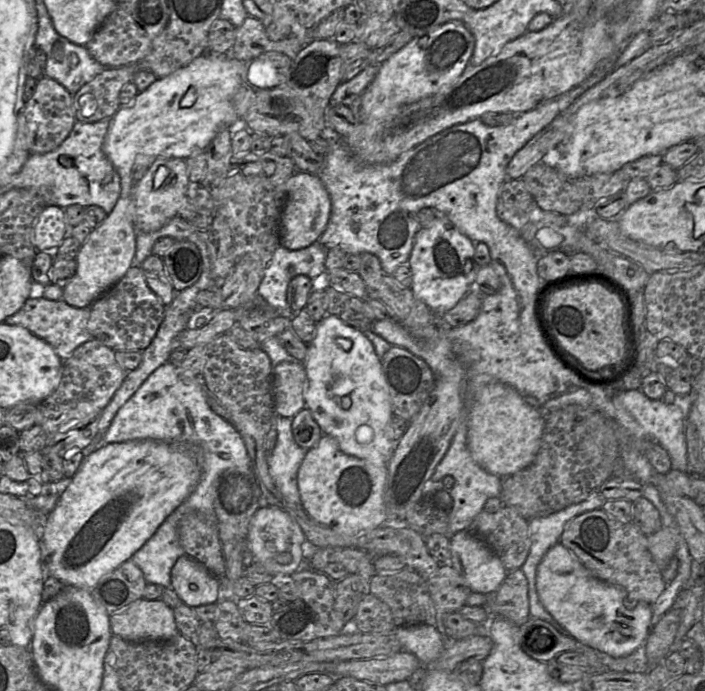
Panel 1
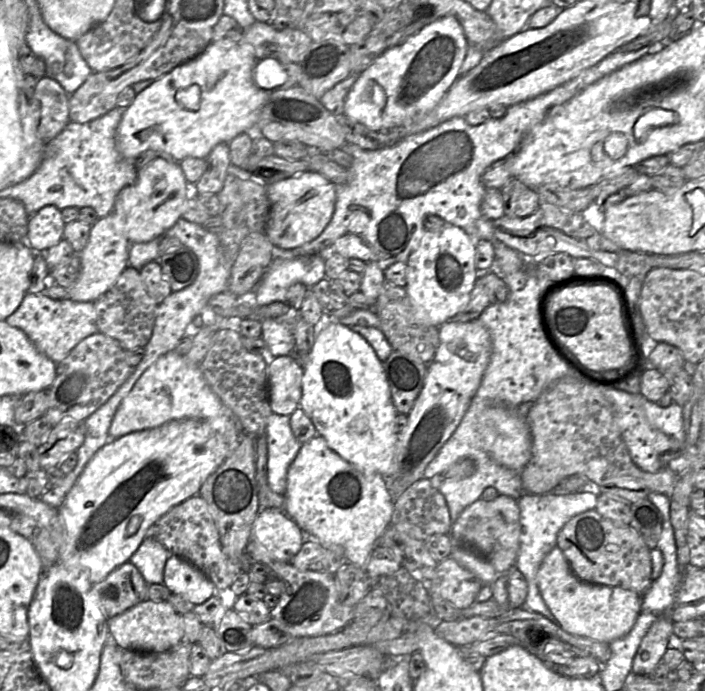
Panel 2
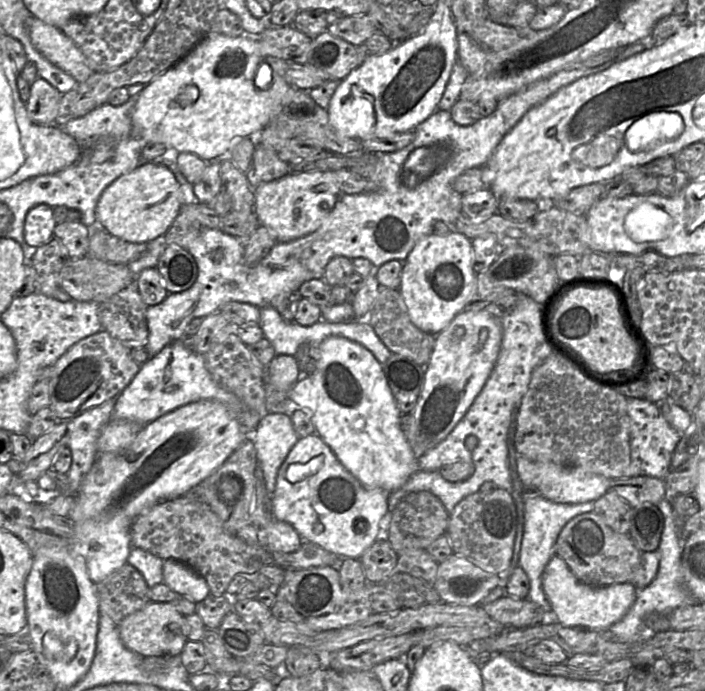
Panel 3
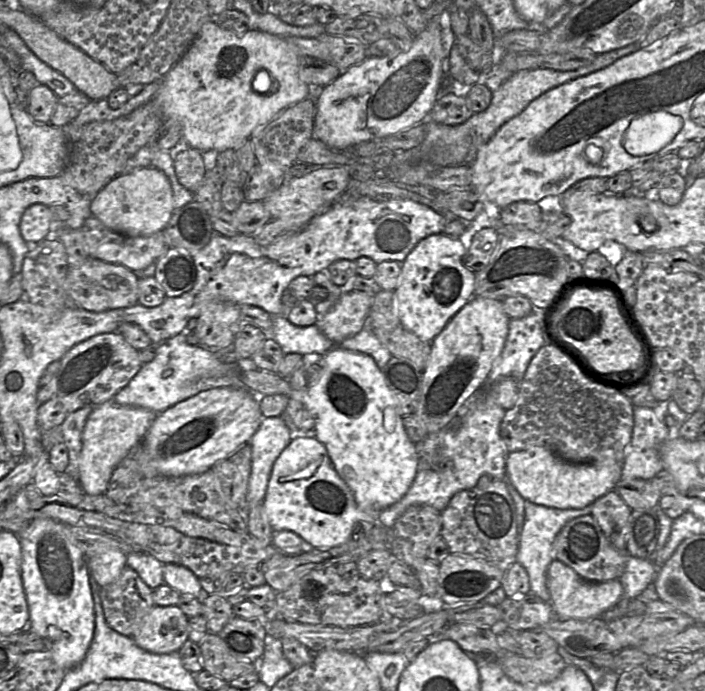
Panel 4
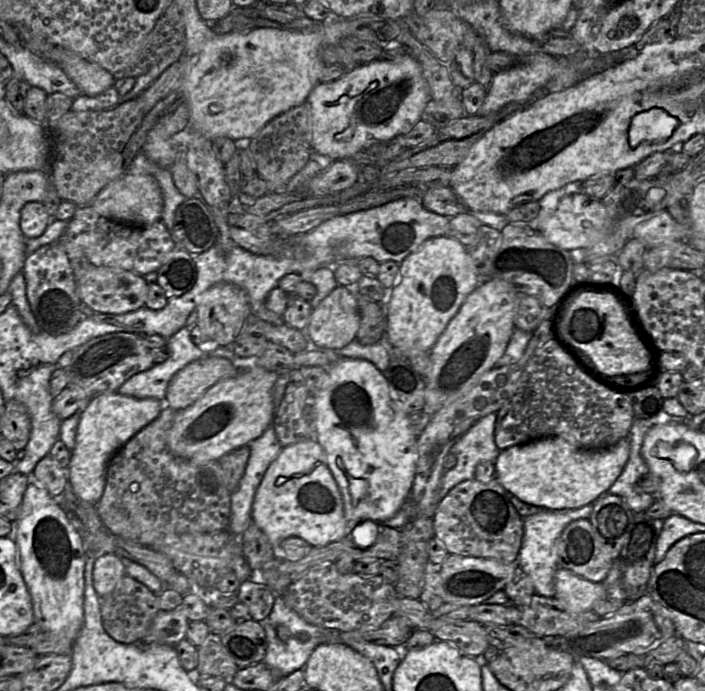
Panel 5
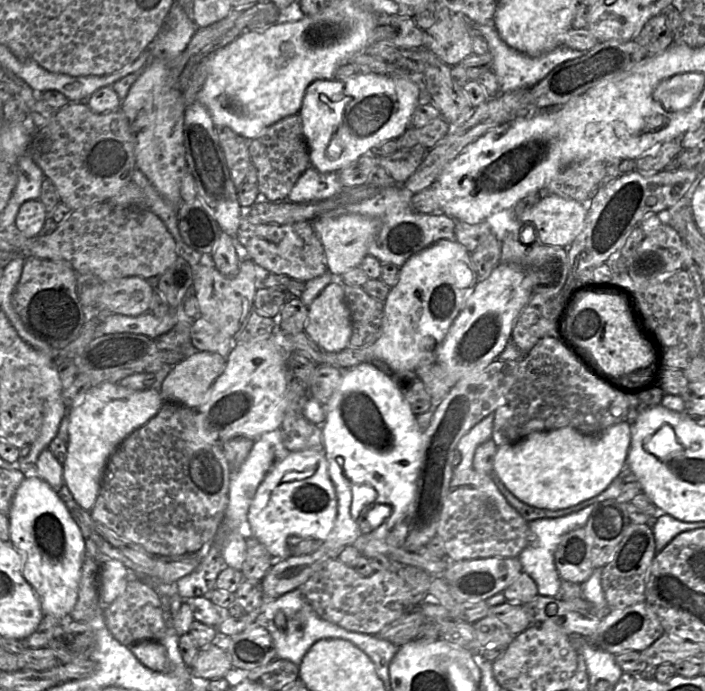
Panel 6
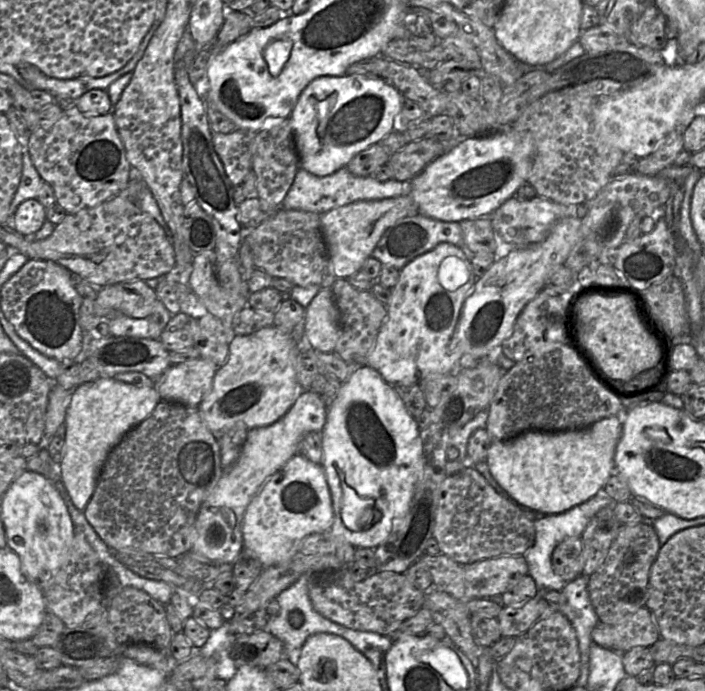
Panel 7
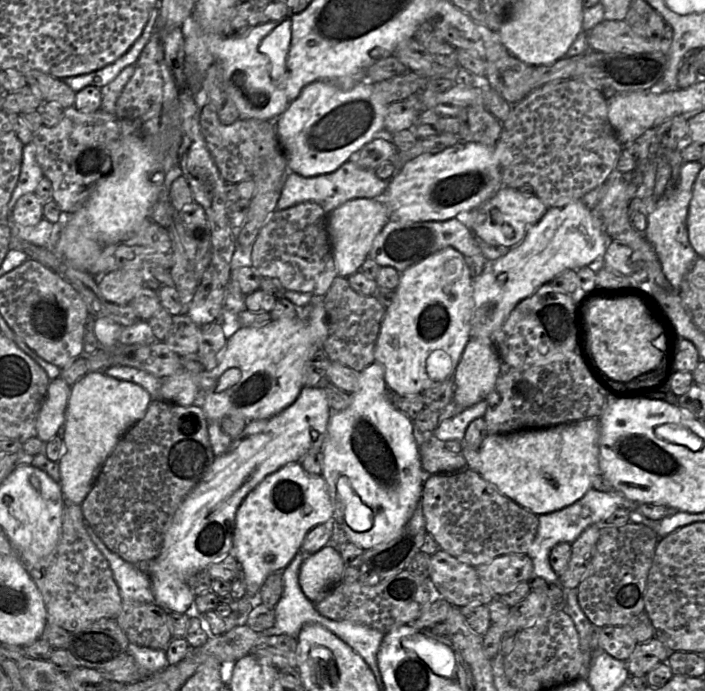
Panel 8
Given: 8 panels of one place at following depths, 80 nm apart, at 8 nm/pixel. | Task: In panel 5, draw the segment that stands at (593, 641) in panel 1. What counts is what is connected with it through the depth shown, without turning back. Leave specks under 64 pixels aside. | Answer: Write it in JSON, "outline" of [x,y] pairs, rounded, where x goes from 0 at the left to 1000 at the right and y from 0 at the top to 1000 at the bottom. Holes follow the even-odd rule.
{"outline":[[[791,821],[787,829],[787,851],[790,865],[810,889],[826,889],[840,884],[841,877],[851,868],[862,868],[862,858],[855,842],[838,842],[821,835],[809,825]]]}

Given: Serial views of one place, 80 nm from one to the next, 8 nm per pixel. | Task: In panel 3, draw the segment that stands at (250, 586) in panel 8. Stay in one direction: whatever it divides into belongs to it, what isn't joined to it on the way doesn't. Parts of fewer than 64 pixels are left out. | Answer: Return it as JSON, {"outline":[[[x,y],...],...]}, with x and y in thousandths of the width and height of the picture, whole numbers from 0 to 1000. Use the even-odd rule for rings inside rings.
{"outline":[[[445,628],[431,634],[424,634],[409,656],[407,661],[394,680],[390,709],[384,715],[384,725],[389,751],[411,758],[428,777],[428,780],[452,789],[462,797],[478,805],[481,809],[499,808],[509,810],[518,796],[522,795],[536,780],[539,768],[539,753],[550,741],[550,713],[539,708],[521,708],[513,703],[511,698],[487,676],[475,657],[460,641],[452,630]]]}

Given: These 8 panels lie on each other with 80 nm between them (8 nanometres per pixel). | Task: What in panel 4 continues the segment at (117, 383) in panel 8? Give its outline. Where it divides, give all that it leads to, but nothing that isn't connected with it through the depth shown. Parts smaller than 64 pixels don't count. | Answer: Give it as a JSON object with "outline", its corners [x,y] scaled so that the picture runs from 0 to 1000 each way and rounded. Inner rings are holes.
{"outline":[[[162,579],[130,590],[118,622],[112,663],[111,699],[121,715],[145,716],[150,712],[162,679],[190,645],[201,640],[223,601],[211,592],[170,586]]]}

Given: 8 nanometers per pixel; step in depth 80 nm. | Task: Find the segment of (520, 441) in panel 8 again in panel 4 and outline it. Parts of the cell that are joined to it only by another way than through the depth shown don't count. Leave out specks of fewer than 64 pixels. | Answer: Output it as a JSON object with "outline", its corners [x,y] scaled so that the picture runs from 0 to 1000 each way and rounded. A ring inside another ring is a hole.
{"outline":[[[753,647],[722,654],[718,666],[718,695],[746,724],[790,737],[826,737],[871,709],[881,695],[882,671],[813,674],[800,670],[774,647]]]}

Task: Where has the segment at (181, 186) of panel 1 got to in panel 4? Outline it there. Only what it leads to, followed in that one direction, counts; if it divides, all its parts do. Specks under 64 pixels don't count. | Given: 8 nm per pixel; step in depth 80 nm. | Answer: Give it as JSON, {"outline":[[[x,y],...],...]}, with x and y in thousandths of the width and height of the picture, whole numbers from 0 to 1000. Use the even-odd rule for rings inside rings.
{"outline":[[[196,243],[169,252],[133,285],[129,308],[155,331],[186,343],[231,336],[247,307],[245,278],[237,255],[221,243]]]}

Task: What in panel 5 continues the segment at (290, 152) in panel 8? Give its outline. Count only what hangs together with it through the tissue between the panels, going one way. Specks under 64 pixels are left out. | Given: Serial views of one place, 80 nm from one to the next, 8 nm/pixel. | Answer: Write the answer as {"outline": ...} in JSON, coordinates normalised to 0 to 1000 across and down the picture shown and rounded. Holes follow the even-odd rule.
{"outline":[[[577,77],[556,88],[538,84],[508,93],[478,116],[451,120],[438,135],[434,148],[441,164],[444,220],[474,234],[495,230],[532,207],[550,205],[583,188],[597,172],[610,143],[609,123],[596,91]]]}

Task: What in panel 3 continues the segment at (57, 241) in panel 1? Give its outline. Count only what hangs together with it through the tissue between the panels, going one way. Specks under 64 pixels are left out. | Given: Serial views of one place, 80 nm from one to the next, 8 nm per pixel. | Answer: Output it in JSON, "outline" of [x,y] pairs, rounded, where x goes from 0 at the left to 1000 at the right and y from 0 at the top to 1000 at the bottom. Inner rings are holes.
{"outline":[[[54,295],[37,310],[34,324],[35,349],[48,357],[55,357],[77,346],[79,321],[75,315],[74,300]]]}

